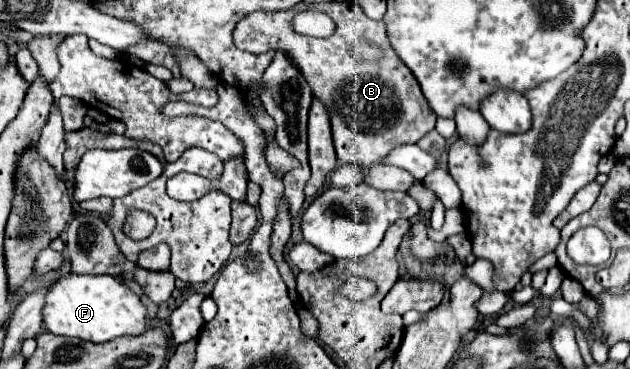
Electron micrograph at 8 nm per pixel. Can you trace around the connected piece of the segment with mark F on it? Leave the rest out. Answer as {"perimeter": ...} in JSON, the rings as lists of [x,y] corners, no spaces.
{"perimeter":[[[63,275],[47,293],[43,309],[47,331],[63,337],[77,337],[91,343],[105,343],[117,337],[137,337],[147,329],[147,307],[125,283],[109,275]]]}

